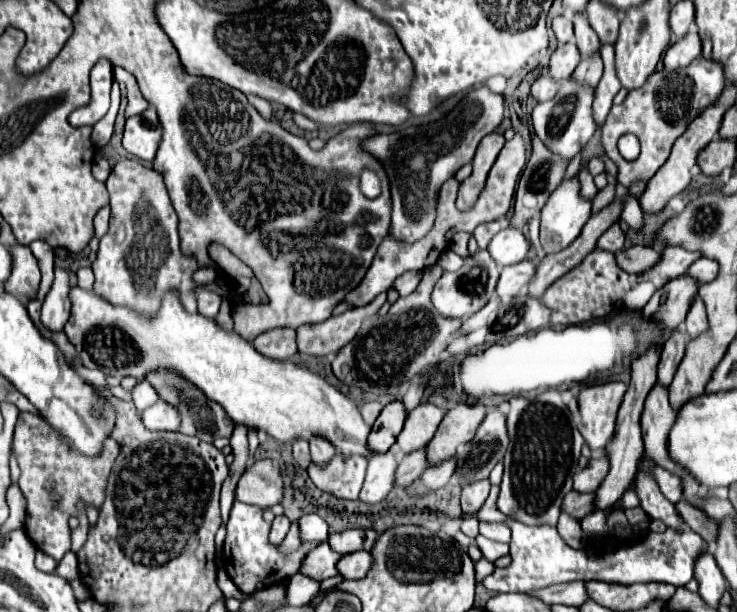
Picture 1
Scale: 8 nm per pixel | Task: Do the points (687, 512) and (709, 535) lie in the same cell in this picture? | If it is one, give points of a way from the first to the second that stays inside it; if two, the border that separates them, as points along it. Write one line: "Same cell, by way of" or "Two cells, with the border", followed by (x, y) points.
Same cell, by way of (697, 524)

